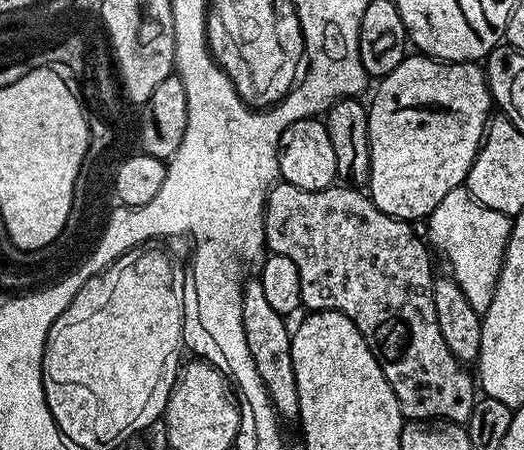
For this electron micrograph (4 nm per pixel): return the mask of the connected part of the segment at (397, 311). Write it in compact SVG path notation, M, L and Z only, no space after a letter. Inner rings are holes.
M279 180L267 194L267 207L263 210L266 249L273 254L289 256L289 260L297 264L303 306L311 312L341 312L357 324L361 336L365 336L369 348L375 353L377 364L381 364L389 388L393 388L397 396L404 419L466 424L477 397L477 382L472 371L470 374L467 371L470 369L449 352L445 339L441 337L441 328L437 328L437 312L433 308L436 275L431 274L432 251L411 226L414 225L410 221L381 212L362 189L350 184L306 190Z

